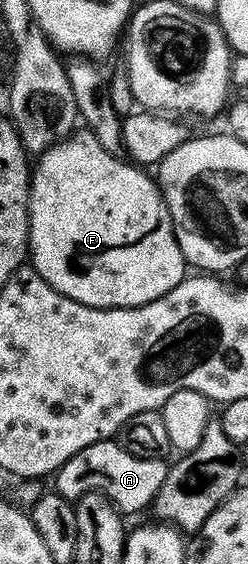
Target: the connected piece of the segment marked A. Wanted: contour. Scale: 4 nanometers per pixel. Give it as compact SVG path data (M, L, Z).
M116 439L100 440L75 454L55 473L55 490L63 498L74 502L88 492L100 492L122 514L141 512L152 505L155 494L163 486L169 473L169 464L164 459L137 457L131 454Z

